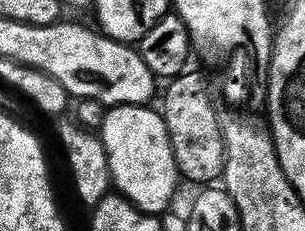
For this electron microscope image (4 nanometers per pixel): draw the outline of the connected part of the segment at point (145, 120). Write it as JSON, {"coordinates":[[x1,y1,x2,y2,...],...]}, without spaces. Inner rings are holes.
{"coordinates":[[148,104,107,107,98,137,105,148,113,187,140,210,159,215,171,207,169,204,180,185,180,177,164,115,159,109,151,108],[116,134,136,134,136,146,140,146,140,150,112,150,112,138,116,138]]}

